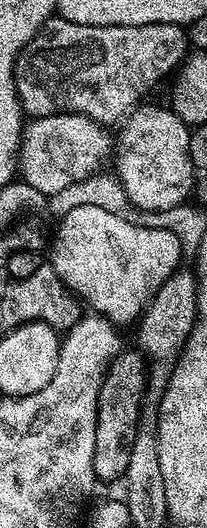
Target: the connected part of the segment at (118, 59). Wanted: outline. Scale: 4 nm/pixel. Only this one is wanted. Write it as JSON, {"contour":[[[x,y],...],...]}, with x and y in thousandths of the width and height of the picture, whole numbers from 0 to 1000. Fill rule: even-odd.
{"contour":[[[256,32],[208,57],[126,83],[126,91],[87,106],[77,116],[77,172],[97,184],[97,201],[116,206],[140,225],[217,223],[246,216],[391,216],[420,223],[449,223],[459,231],[527,235],[522,231],[575,233],[681,191],[691,178],[715,178],[831,131],[865,127],[913,108],[918,81],[903,55],[860,45],[686,45],[681,49],[420,49],[415,45],[357,45],[324,42],[309,34]]]}

